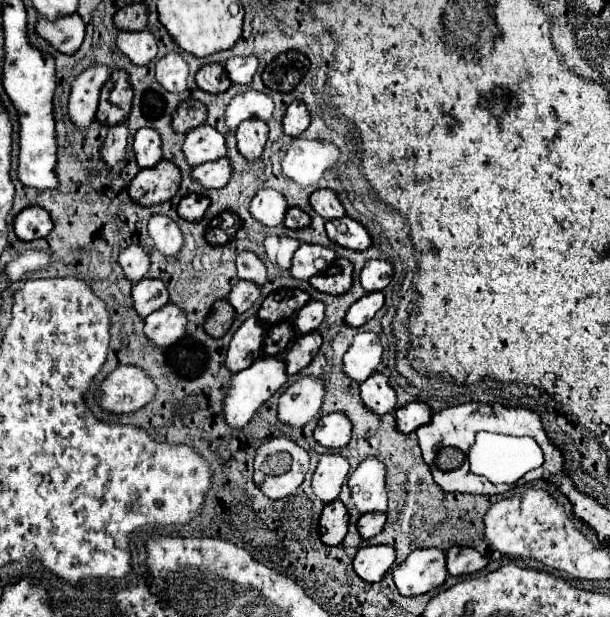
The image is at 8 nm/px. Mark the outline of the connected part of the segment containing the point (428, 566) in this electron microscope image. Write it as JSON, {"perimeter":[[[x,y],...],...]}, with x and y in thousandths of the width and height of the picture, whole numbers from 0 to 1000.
{"perimeter":[[[716,888],[677,891],[644,924],[644,940],[657,966],[687,966],[713,956],[733,937],[730,895]]]}

